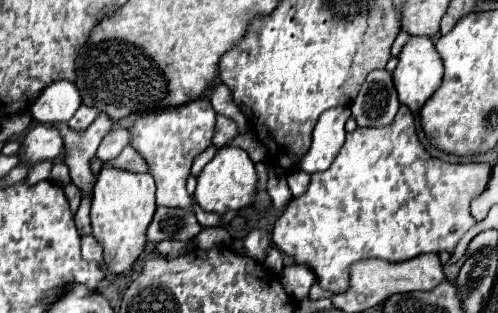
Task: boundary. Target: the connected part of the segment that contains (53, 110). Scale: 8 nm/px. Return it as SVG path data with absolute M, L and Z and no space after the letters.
M60 80L50 84L42 96L30 108L32 118L58 118L60 122L68 122L74 112L80 108L80 92L72 82Z

